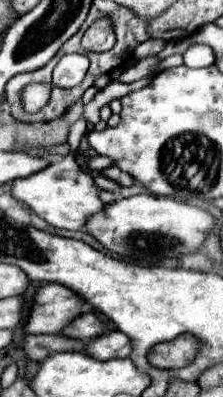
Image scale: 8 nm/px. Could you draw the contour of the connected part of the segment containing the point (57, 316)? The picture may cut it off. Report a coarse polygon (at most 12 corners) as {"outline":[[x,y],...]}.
{"outline":[[68,287],[38,289],[26,333],[60,333],[84,311]]}

